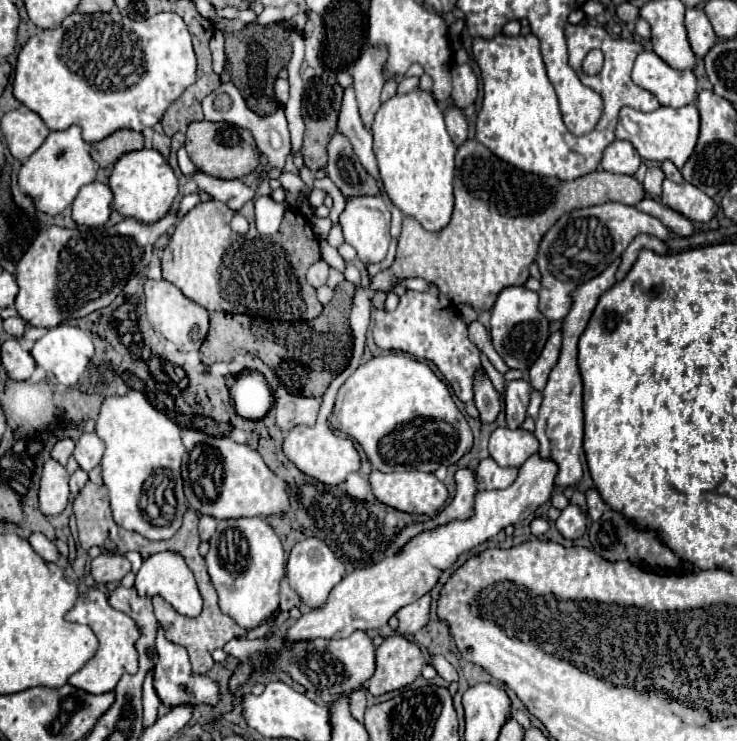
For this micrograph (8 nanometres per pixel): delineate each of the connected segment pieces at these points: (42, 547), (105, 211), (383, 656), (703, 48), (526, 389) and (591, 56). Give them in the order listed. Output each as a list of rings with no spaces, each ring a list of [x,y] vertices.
[[[33,533],[27,539],[31,543],[31,547],[47,561],[47,563],[55,563],[59,559],[59,551],[55,547],[55,543],[51,539],[47,539],[43,533]]]
[[[93,181],[85,185],[73,201],[73,221],[77,225],[99,227],[109,221],[113,211],[113,193],[109,185]]]
[[[391,635],[381,647],[377,647],[375,663],[377,667],[367,681],[367,691],[371,695],[383,695],[413,683],[421,675],[425,659],[413,641],[401,635]]]
[[[689,7],[685,11],[685,27],[689,33],[689,43],[693,53],[697,57],[703,57],[709,51],[709,47],[713,47],[713,43],[717,41],[709,17],[701,7]]]
[[[523,379],[509,381],[507,393],[505,393],[505,415],[507,415],[507,427],[517,429],[525,421],[527,407],[529,407],[529,395],[531,385]]]
[[[593,49],[587,53],[585,61],[583,61],[583,71],[587,75],[595,75],[597,71],[601,71],[601,63],[603,63],[603,51],[601,49]]]

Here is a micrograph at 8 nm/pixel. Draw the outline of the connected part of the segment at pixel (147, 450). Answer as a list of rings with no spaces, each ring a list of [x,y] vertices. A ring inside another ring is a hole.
[[[129,389],[125,395],[109,395],[105,397],[99,417],[97,417],[97,435],[105,441],[105,453],[101,459],[103,469],[103,483],[111,497],[111,511],[117,525],[123,529],[137,531],[145,535],[147,539],[169,539],[177,533],[181,527],[185,514],[185,501],[179,503],[179,511],[173,519],[173,527],[153,527],[149,521],[143,519],[143,513],[139,509],[139,497],[143,481],[157,469],[167,467],[175,473],[179,473],[181,455],[185,453],[185,447],[179,437],[179,427],[173,423],[165,413],[151,407],[151,403],[145,399],[141,391]]]

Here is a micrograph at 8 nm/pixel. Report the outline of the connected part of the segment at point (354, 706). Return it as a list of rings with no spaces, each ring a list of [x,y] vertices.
[[[355,689],[351,693],[351,713],[357,721],[363,721],[363,711],[365,711],[367,699],[365,699],[365,689]]]

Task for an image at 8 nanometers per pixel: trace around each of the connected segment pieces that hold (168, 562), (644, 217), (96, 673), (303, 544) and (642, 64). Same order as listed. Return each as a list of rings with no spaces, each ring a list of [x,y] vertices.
[[[159,551],[151,557],[147,557],[141,565],[141,569],[137,571],[135,575],[135,589],[139,595],[147,595],[147,597],[153,597],[153,595],[161,595],[167,603],[171,603],[181,615],[187,615],[187,617],[197,617],[201,613],[201,605],[203,605],[203,599],[201,599],[201,593],[197,591],[197,583],[195,583],[195,577],[193,577],[193,571],[187,567],[185,559],[181,553],[177,551]]]
[[[623,203],[591,205],[585,209],[573,209],[571,213],[563,215],[545,233],[539,245],[537,265],[541,271],[541,313],[551,321],[561,321],[571,307],[569,293],[581,283],[587,283],[589,279],[597,277],[609,263],[613,263],[625,251],[625,247],[639,233],[649,233],[663,241],[669,239],[669,231],[659,219]]]
[[[91,587],[85,593],[79,593],[75,607],[65,617],[69,621],[89,625],[93,629],[93,633],[97,635],[97,639],[99,639],[99,649],[97,649],[95,657],[91,661],[87,661],[83,669],[79,669],[75,675],[69,677],[69,683],[73,687],[83,689],[87,693],[101,695],[101,693],[113,691],[123,673],[137,671],[137,651],[135,651],[135,641],[137,641],[137,635],[139,635],[137,625],[129,615],[113,609],[107,603],[105,593],[101,593],[97,587]]]
[[[309,537],[309,539],[299,541],[291,549],[291,555],[287,561],[287,581],[299,593],[301,601],[307,607],[313,607],[313,609],[321,607],[327,601],[331,589],[343,579],[343,575],[345,575],[345,565],[335,557],[335,553],[325,541],[317,537]]]
[[[653,51],[639,53],[631,77],[633,83],[651,91],[661,105],[683,107],[697,97],[697,79],[693,71],[673,69]]]

